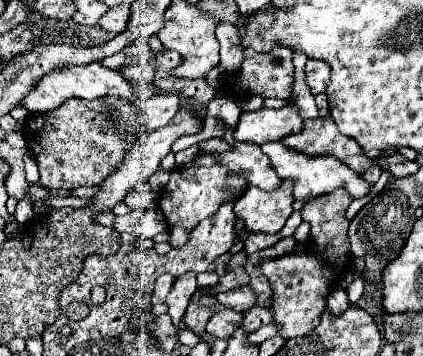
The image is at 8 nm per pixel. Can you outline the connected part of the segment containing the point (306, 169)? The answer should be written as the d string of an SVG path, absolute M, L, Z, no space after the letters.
M264 143L262 151L270 157L272 167L276 169L280 179L292 179L296 201L318 197L318 195L324 195L324 193L332 193L340 187L346 189L352 199L362 199L370 193L372 185L368 181L364 181L362 175L358 175L356 171L352 171L348 165L340 163L334 157L308 157L308 155L302 155L302 153L296 153L288 147L284 147L282 143Z

